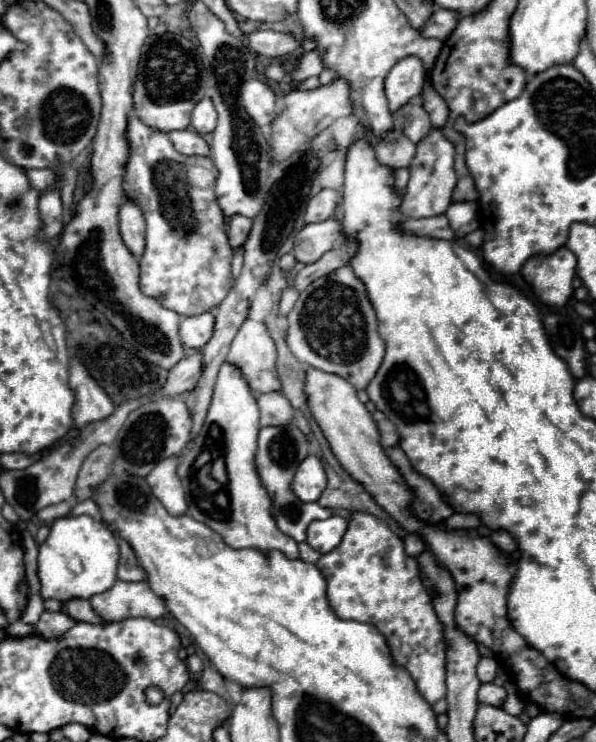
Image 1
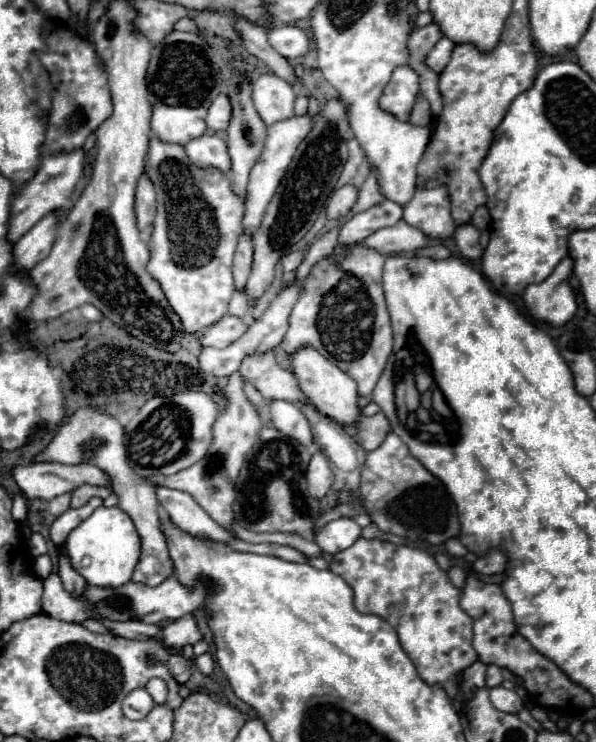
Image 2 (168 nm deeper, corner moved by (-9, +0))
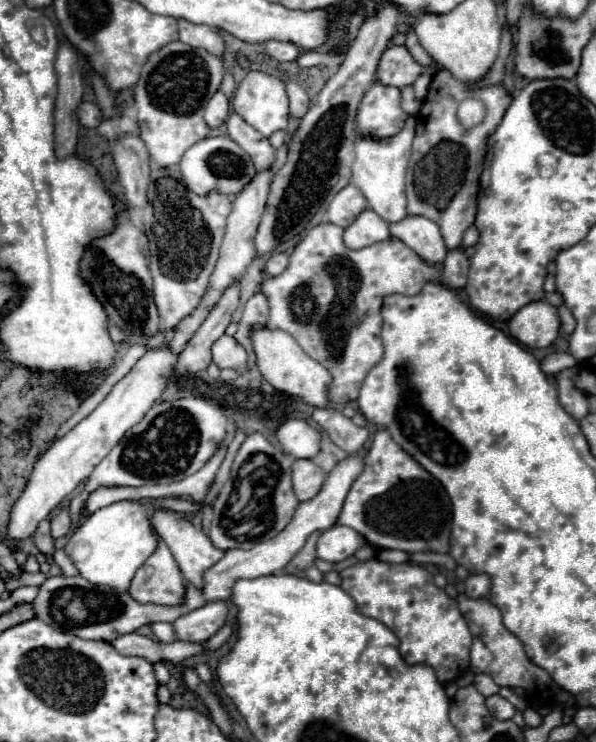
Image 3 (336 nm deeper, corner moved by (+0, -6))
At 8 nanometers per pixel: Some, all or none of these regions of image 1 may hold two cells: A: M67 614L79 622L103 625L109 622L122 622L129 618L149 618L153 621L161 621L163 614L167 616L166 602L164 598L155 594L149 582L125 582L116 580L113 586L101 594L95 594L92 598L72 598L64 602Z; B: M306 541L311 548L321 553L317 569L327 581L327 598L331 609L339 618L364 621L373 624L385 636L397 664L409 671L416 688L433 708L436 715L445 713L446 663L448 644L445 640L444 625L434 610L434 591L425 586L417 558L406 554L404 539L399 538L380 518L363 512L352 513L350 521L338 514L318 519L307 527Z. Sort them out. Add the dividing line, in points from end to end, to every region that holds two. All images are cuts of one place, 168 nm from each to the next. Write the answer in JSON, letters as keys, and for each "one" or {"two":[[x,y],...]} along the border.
{"A":{"two":[[88,599],[92,609],[106,622]]},"B":{"two":[[348,521],[340,542],[322,555]]}}

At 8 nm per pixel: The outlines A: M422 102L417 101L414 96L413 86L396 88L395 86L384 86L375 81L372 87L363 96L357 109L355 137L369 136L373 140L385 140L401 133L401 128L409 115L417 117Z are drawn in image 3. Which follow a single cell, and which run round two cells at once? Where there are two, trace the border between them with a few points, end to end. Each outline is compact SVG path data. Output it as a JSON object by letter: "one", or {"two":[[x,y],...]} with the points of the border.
{"A":{"two":[[400,89],[400,106],[410,114]]}}

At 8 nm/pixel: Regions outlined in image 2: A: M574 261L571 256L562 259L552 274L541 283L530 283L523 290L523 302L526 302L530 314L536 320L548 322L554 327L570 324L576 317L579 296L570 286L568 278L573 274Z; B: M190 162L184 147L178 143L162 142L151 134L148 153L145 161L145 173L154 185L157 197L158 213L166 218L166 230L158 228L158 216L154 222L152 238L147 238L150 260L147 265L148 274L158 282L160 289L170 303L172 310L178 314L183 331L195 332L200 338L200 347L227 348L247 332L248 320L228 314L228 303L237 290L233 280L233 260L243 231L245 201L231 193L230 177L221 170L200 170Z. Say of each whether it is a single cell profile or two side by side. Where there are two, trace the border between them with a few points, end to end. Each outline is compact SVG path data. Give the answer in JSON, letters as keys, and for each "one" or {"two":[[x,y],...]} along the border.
{"A":"one","B":{"two":[[228,315],[224,314],[210,325],[205,326],[197,335]]}}

